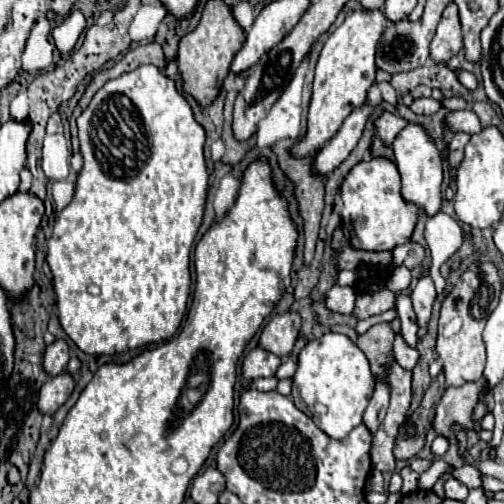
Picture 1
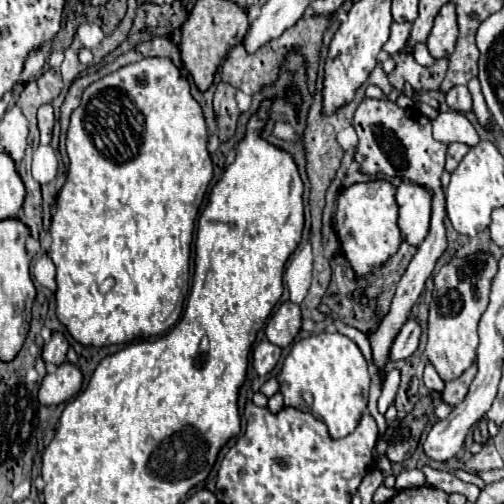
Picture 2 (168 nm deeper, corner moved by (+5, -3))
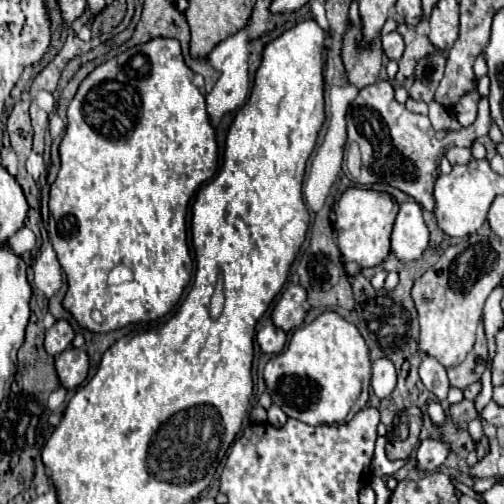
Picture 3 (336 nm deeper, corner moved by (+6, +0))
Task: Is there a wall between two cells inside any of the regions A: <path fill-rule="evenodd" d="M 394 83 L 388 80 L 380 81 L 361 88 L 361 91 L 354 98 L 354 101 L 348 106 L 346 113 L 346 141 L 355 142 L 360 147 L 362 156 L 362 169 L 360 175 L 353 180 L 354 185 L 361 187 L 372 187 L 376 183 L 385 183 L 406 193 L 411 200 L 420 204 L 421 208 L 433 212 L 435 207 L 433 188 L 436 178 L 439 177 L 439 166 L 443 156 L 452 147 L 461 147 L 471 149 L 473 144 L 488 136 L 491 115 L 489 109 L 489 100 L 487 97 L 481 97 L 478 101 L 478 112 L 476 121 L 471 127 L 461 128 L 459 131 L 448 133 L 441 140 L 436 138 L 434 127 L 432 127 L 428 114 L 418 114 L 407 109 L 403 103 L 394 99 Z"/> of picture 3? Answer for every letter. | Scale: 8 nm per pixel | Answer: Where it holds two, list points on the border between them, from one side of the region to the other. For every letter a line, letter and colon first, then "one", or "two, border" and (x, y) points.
A: one

